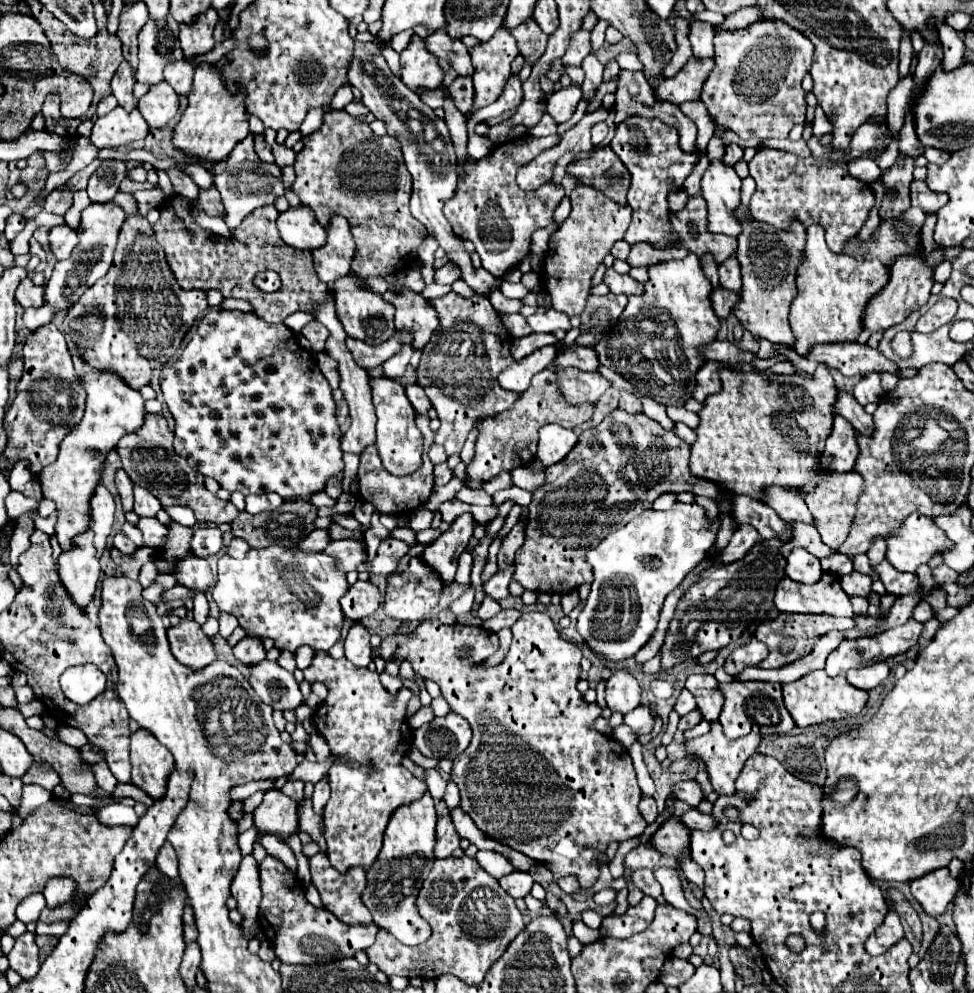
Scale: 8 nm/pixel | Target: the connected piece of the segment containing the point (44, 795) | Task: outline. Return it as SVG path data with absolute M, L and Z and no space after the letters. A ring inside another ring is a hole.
M23 786L23 798L21 798L21 810L19 816L25 818L31 808L37 808L41 804L45 804L51 798L51 794L39 786Z

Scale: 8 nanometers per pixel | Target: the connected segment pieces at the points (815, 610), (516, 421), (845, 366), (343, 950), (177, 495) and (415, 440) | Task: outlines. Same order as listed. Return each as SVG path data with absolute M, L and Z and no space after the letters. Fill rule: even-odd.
M825 572L813 586L783 578L775 592L775 608L787 614L827 614L837 618L853 618L849 596L843 592L839 578L829 572Z
M545 368L543 372L539 372L525 392L531 392L531 400L519 398L513 404L513 408L509 408L493 418L485 418L477 424L479 438L475 442L475 458L465 468L465 474L467 474L465 484L469 488L479 490L479 488L483 488L485 482L489 482L491 478L495 478L501 472L511 472L519 466L529 466L535 460L537 430L541 426L557 422L563 428L575 428L583 422L589 422L593 416L595 404L585 402L581 406L573 406L573 404L565 402L565 398L561 398L561 390L557 390L557 376L553 374L553 368ZM529 446L531 446L531 458L523 458L523 456L527 456Z
M817 344L813 346L811 354L807 358L797 356L795 350L785 346L775 346L779 354L789 356L793 366L805 372L815 372L819 364L825 364L827 368L835 368L845 376L865 376L871 372L889 372L899 374L897 364L893 364L889 358L885 358L879 350L869 348L867 344Z
M265 856L265 860L261 862L259 874L261 874L261 890L263 890L263 900L261 900L261 906L259 906L259 924L263 926L263 934L273 942L275 956L283 964L325 964L325 962L335 962L335 960L353 956L357 950L369 948L375 942L375 934L379 930L375 924L349 926L349 924L341 922L339 918L335 918L331 912L311 906L307 902L307 898L303 896L301 882L273 856Z
M147 414L145 424L137 432L121 438L121 442L117 446L123 470L129 474L129 478L137 486L141 486L141 478L155 484L149 488L149 492L155 494L155 498L161 502L163 508L187 506L195 512L197 522L213 522L213 524L233 522L233 518L237 518L239 510L231 502L219 500L215 494L211 494L203 486L203 476L197 474L185 462L185 458L181 458L173 450L173 438L175 438L175 434L173 434L173 430L169 430L167 420L161 414Z
M371 378L373 404L377 408L377 450L383 466L395 476L407 476L421 466L423 436L415 426L415 410L405 396L403 384L391 378Z

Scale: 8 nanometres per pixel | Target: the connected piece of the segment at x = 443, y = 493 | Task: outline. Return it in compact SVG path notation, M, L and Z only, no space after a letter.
M451 478L449 480L449 484L445 484L445 486L441 486L441 488L435 488L433 490L433 494L431 494L431 498L429 498L429 502L425 504L425 508L427 510L437 510L443 502L447 502L447 500L451 500L451 498L455 498L457 496L457 492L463 488L463 482L459 480L459 478Z

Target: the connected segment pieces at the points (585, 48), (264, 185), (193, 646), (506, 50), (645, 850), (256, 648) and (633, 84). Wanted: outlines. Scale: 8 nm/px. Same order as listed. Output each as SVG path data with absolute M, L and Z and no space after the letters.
M577 30L571 36L571 42L567 46L567 52L561 58L563 66L581 66L583 58L591 52L591 42L589 42L589 32L587 30Z
M249 132L249 136L233 148L231 156L225 162L223 172L215 176L215 186L225 206L225 224L229 226L229 230L235 230L243 222L243 218L251 214L255 208L275 204L279 196L285 196L285 186L281 182L281 168L277 164L265 164L257 158L253 150L253 132Z
M183 618L179 626L169 628L167 638L173 656L193 670L203 670L217 658L211 638L203 634L193 618Z
M499 28L489 42L471 50L475 66L473 114L501 96L503 86L511 76L511 62L517 54L517 42L505 28Z
M647 842L647 844L639 844L625 856L625 866L631 870L637 870L637 868L655 870L659 866L659 858L661 854L657 854L657 850L651 850L651 844Z
M243 638L235 648L233 648L235 658L245 664L245 666L255 666L265 658L265 648L257 638Z
M621 70L619 72L619 88L617 88L617 102L615 102L615 126L621 124L629 116L661 118L665 124L671 124L671 126L675 126L679 130L679 134L681 134L681 148L685 152L693 152L693 144L695 144L695 138L697 138L697 126L695 126L695 122L691 118L687 118L677 104L659 104L655 100L653 88L649 86L649 82L643 76L643 72Z

